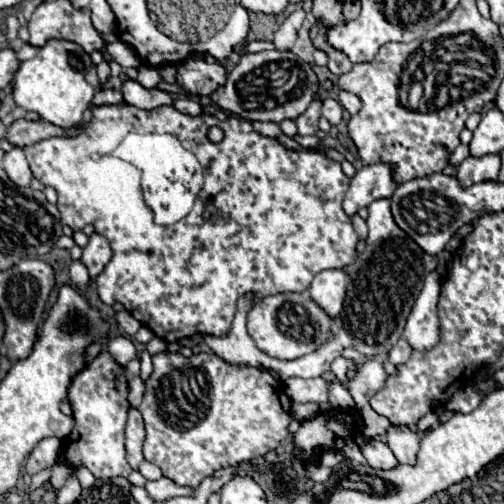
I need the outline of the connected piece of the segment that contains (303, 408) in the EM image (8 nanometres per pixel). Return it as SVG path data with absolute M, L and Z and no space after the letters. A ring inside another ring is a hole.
M294 404L294 406L292 406L292 416L298 418L300 422L316 416L318 412L320 412L318 404Z

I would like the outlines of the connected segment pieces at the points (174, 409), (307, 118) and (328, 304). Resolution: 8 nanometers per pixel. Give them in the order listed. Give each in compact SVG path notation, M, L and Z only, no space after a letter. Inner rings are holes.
M162 352L152 358L154 372L146 380L144 400L140 412L146 424L144 458L156 464L162 474L174 480L178 486L198 488L200 482L224 466L236 466L262 458L274 450L290 434L286 430L290 422L290 398L284 392L284 384L272 378L270 372L252 366L232 366L220 360L216 354L194 354L184 358L182 354Z
M314 100L308 110L296 118L296 126L298 126L298 134L300 136L306 136L306 134L316 134L318 132L318 118L322 116L320 112L322 108L322 102L320 100Z
M324 270L310 284L310 298L332 318L340 314L346 296L348 276L344 270Z

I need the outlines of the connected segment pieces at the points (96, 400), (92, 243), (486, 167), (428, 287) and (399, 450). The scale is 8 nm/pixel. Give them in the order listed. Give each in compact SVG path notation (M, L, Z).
M100 352L96 360L86 364L74 378L68 400L74 412L74 428L60 448L58 460L70 468L88 468L96 478L116 478L132 472L126 460L126 420L128 420L128 380L124 368L112 354Z
M92 234L88 244L82 250L82 262L88 268L92 280L104 270L104 266L108 264L110 258L112 258L112 250L110 250L108 240L100 234Z
M486 154L482 158L468 156L460 164L456 178L460 180L462 188L470 188L472 184L484 182L484 180L496 180L498 170L500 170L500 156L498 154Z
M430 272L426 276L420 296L412 306L412 312L408 316L402 334L404 340L416 350L430 350L438 344L438 328L440 328L436 314L438 296L440 296L440 276L438 272Z
M390 426L386 430L386 442L400 464L416 464L416 454L420 448L420 434L404 428Z

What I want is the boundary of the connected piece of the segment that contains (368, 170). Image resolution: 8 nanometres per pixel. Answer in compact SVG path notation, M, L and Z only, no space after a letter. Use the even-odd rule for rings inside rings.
M392 164L364 166L350 180L350 188L344 198L344 212L352 216L360 208L366 208L372 200L390 198L396 186Z

